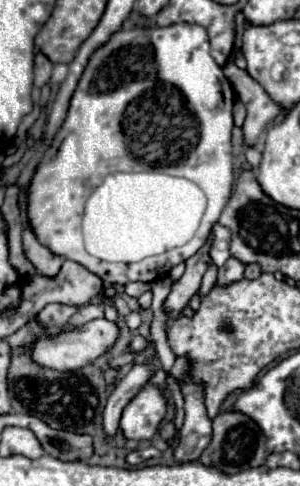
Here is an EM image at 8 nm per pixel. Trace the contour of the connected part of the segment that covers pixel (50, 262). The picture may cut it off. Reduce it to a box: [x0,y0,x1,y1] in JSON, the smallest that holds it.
[23,224,63,276]

